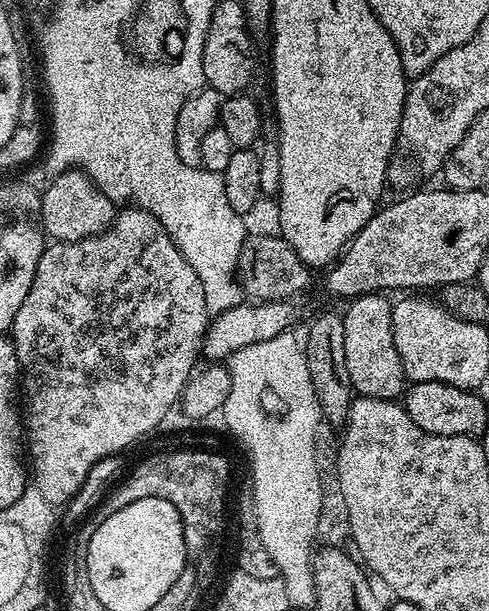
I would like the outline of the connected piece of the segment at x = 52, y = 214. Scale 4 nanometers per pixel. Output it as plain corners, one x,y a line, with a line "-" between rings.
81,169
62,171
49,180
46,192
40,195
43,232
55,243
71,243
102,235
112,225
116,214
116,204
102,192

